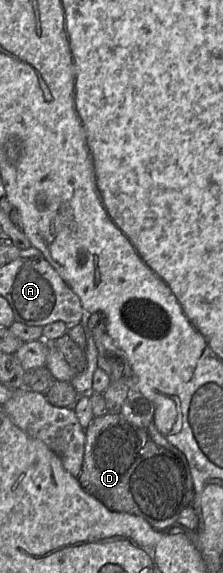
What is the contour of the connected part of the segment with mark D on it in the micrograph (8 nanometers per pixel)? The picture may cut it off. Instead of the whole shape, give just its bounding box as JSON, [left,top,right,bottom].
[77,413,194,531]

